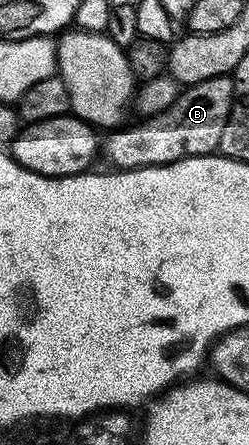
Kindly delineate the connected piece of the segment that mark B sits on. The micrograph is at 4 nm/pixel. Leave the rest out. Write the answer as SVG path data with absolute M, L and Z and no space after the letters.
M229 75L182 88L175 103L171 103L167 111L138 120L138 125L126 124L112 130L106 136L109 137L106 141L104 138L103 157L113 164L110 166L114 170L120 171L170 165L188 157L216 154L219 139L223 139L223 127L227 127L227 119L231 115L232 102L233 78Z

